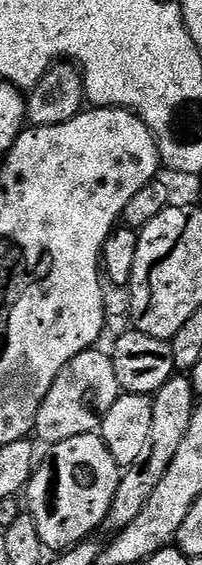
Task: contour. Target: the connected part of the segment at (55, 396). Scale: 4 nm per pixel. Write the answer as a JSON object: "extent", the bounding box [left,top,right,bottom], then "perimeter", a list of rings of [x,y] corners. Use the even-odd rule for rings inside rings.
{"extent":[34,351,120,445],"perimeter":[[[98,351],[76,354],[76,358],[60,370],[56,382],[52,382],[52,390],[48,390],[48,398],[44,398],[34,423],[34,432],[43,440],[43,445],[59,444],[80,434],[98,432],[108,410],[112,410],[118,401],[120,389],[116,382],[114,361],[107,353],[105,356]]]}

